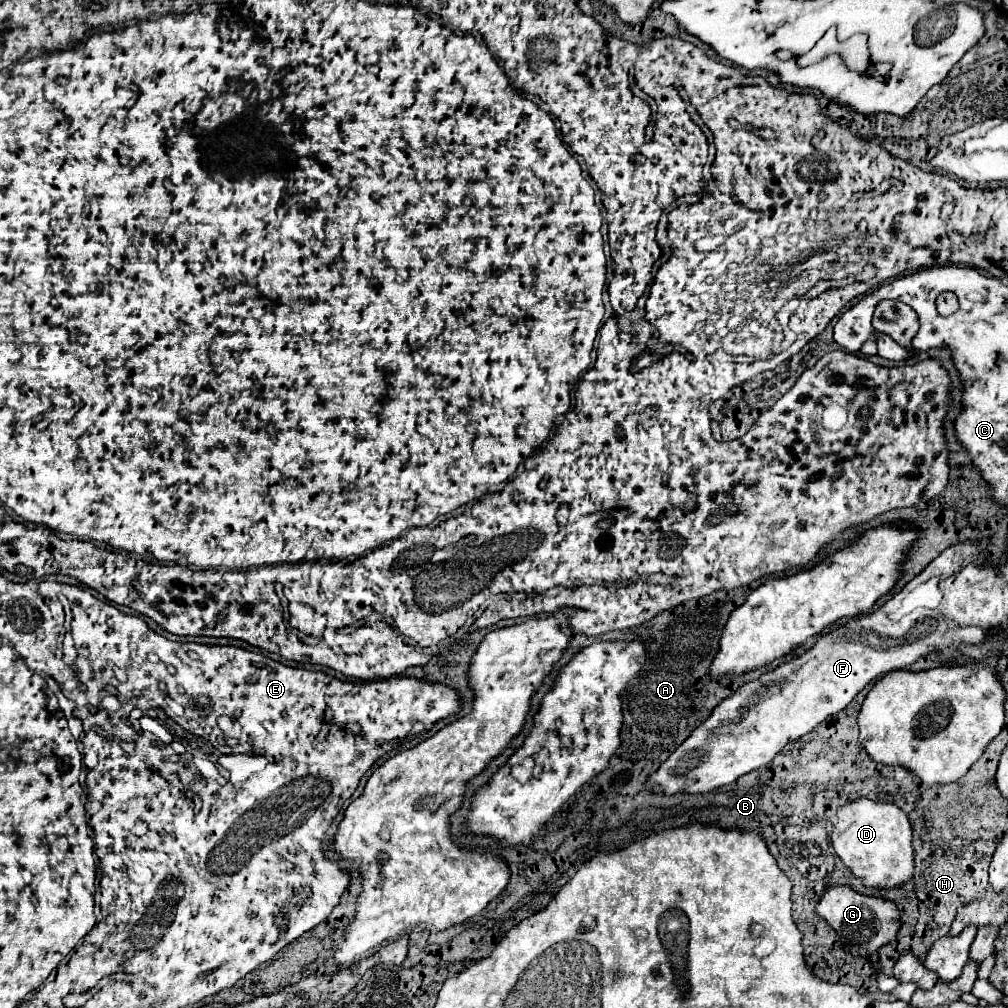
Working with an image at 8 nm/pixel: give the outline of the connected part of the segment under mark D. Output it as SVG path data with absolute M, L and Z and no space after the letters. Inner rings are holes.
M857 798L837 810L837 820L831 830L831 842L843 864L867 888L893 888L913 878L913 844L911 826L903 810L891 802Z

